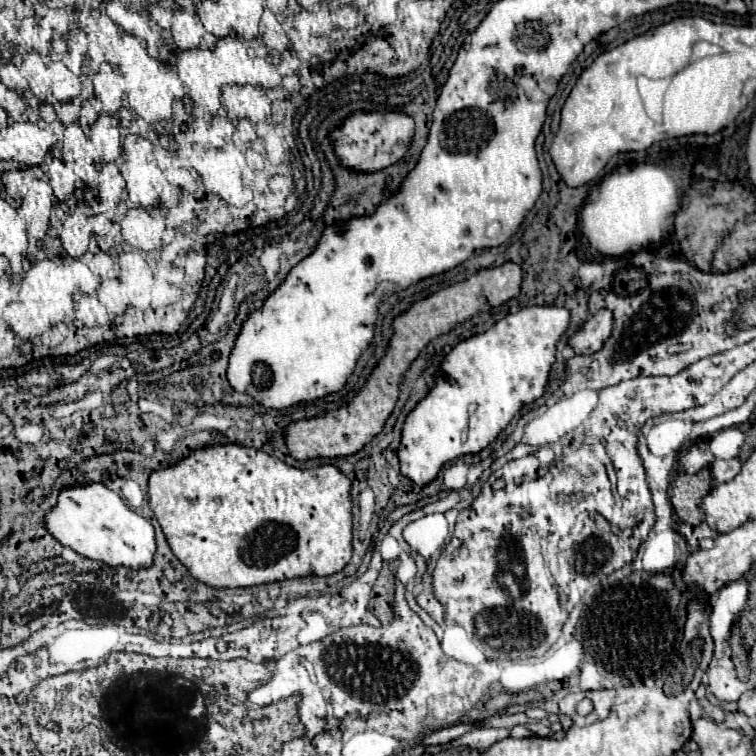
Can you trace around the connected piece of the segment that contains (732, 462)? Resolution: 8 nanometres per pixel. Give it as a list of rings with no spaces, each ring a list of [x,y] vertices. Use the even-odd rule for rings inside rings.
[[[715,459],[713,465],[711,465],[711,475],[717,483],[725,483],[725,481],[731,481],[737,473],[741,471],[741,461],[739,459]]]

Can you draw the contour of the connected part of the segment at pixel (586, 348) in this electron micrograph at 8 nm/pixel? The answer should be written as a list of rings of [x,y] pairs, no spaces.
[[[601,309],[591,315],[577,333],[569,337],[569,347],[577,355],[591,355],[603,347],[605,339],[611,335],[611,327],[613,315],[607,309]]]

